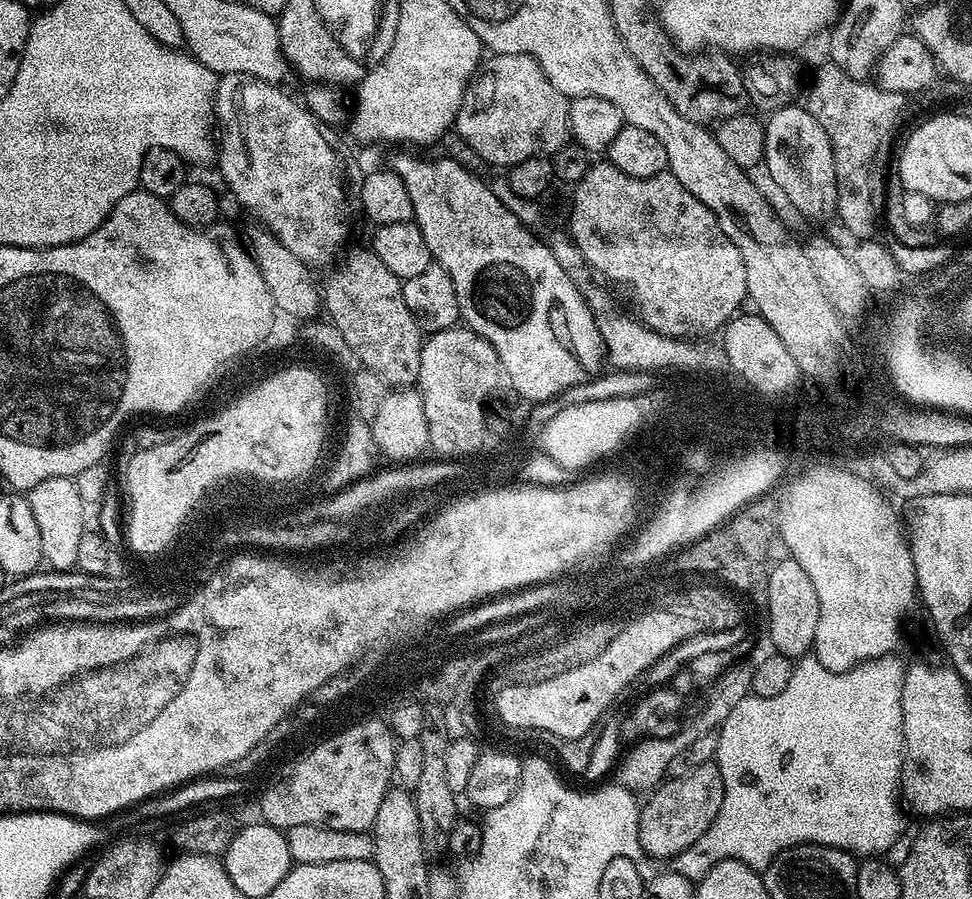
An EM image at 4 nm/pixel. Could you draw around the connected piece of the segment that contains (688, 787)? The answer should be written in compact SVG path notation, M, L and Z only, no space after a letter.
M715 763L704 764L687 776L663 781L640 810L637 845L654 858L675 859L699 843L724 800L724 783Z

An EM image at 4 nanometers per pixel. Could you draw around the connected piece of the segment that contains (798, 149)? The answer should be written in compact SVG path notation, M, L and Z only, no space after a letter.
M793 102L786 108L779 108L771 113L764 124L764 159L763 167L768 167L768 176L780 187L780 192L805 216L808 220L824 220L836 216L836 199L838 198L838 186L834 174L834 150L830 146L830 138L826 130L814 118L814 114L808 112L807 107Z

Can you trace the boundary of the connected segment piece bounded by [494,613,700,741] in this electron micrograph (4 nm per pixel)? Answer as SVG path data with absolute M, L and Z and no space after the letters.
M660 613L660 615L646 616L642 620L634 622L634 626L628 628L617 638L609 639L609 650L604 656L599 657L595 663L590 663L586 668L575 671L574 674L565 675L561 679L552 680L552 683L541 684L537 688L508 688L495 693L494 698L500 703L501 712L508 723L520 724L528 727L529 730L537 728L540 732L549 732L549 737L560 737L564 741L584 740L587 732L597 727L601 723L601 717L609 711L608 708L636 679L638 681L645 675L649 668L664 654L674 650L679 643L686 642L688 638L698 635L697 629L700 624L696 620L689 620L688 617L670 616Z

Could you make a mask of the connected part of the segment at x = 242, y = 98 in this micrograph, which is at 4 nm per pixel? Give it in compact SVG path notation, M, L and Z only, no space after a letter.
M222 74L216 83L216 90L213 97L214 122L216 125L216 134L218 137L216 166L219 166L220 172L228 184L235 198L250 211L255 212L261 220L259 220L268 231L274 233L282 242L282 246L286 246L292 254L296 254L298 258L305 261L309 266L316 264L324 264L331 256L339 257L341 255L344 243L348 240L348 216L344 213L344 200L336 192L331 192L328 188L315 188L312 184L340 184L348 176L348 164L340 157L340 152L336 149L336 144L332 141L332 136L327 127L320 123L317 116L313 116L307 107L299 99L296 100L292 96L287 96L279 85L266 82L264 79L258 79L254 75L248 74Z

